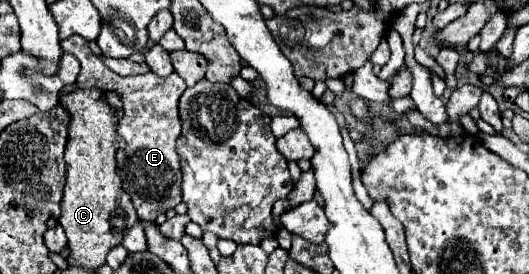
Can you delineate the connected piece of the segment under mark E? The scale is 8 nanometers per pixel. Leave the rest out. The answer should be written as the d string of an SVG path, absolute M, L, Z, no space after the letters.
M79 35L61 41L61 47L63 51L75 55L81 63L81 73L77 77L79 89L117 91L121 97L123 117L117 123L117 135L121 135L125 141L125 149L119 149L115 155L117 173L123 181L123 191L131 197L139 219L155 221L155 217L181 203L181 169L175 141L181 133L177 101L187 87L185 81L175 71L169 77L159 77L153 71L131 77L115 75L109 67L99 63L99 59L91 53L87 41Z

